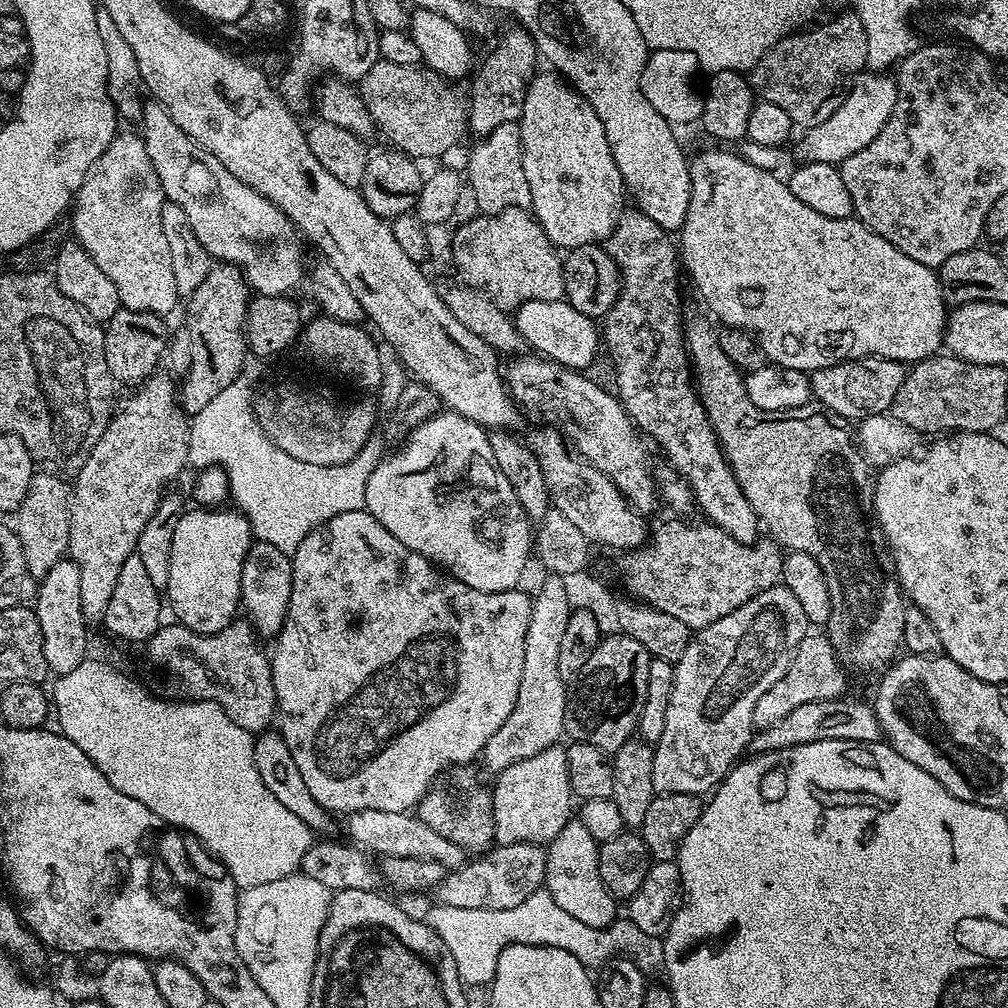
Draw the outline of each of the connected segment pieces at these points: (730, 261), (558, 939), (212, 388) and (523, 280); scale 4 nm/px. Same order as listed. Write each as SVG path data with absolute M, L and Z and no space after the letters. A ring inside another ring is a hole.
M712 147L716 148L710 149L709 152L700 152L696 157L693 155L688 165L690 206L686 210L686 222L678 233L678 256L686 276L692 279L693 286L700 291L701 298L708 303L707 311L717 321L720 319L721 325L740 328L750 333L763 352L765 361L771 362L775 367L809 374L847 360L863 360L866 356L878 356L881 360L899 360L901 364L911 366L941 351L944 344L945 321L950 312L944 303L940 277L933 269L927 268L922 262L914 262L914 258L902 254L902 250L886 242L886 238L874 234L874 230L867 228L861 220L826 218L826 214L818 214L818 210L810 210L806 202L800 201L792 193L787 182L776 177L775 171L754 166L739 151L727 152L724 149L727 147Z
M539 890L530 894L524 902L510 909L466 909L439 902L426 915L426 922L446 942L446 950L458 966L458 974L465 985L491 985L498 954L507 944L533 944L534 946L554 946L566 950L578 958L589 970L599 970L617 956L627 956L635 960L636 965L646 974L660 972L664 967L664 942L661 937L649 937L641 927L629 918L617 918L604 928L586 926L566 914L549 892Z
M223 262L213 263L202 286L186 297L186 325L190 330L192 359L178 388L178 399L185 413L200 412L202 406L206 406L206 402L218 394L218 390L226 390L226 386L230 386L230 382L245 371L244 359L250 356L244 330L249 299L250 289L244 273L233 264Z
M507 208L491 214L476 214L452 236L452 260L461 272L463 283L486 294L490 302L499 308L515 310L531 300L564 299L564 262L555 244L546 238L540 224L531 211L523 208Z

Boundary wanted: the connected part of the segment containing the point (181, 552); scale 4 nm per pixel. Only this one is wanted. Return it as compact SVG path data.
M196 506L193 512L185 510L178 518L174 543L170 546L167 603L168 600L172 603L172 612L176 615L173 617L179 623L203 636L216 636L218 630L230 626L242 604L242 566L254 537L244 513L229 508Z

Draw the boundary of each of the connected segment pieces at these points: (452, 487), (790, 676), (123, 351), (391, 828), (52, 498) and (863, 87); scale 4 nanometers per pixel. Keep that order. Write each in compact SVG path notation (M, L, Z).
M441 410L431 416L429 420L423 420L418 427L411 429L407 436L408 441L405 442L404 448L398 449L393 456L392 453L385 455L380 465L374 470L374 474L370 474L370 480L366 482L366 498L364 499L366 511L378 522L382 522L382 526L386 526L386 530L390 530L390 534L394 534L394 538L398 538L398 542L402 542L402 546L410 546L410 550L414 550L414 554L422 554L422 558L426 558L431 564L455 576L456 579L466 582L466 586L474 586L474 590L483 592L513 591L519 585L516 583L524 576L528 555L529 558L533 555L534 528L528 515L524 512L524 507L518 502L518 498L514 498L514 490L510 486L510 482L506 482L506 474L502 474L502 470L498 470L498 462L494 459L494 450L490 450L488 432L480 425L475 424L473 420L462 418L456 412Z
M809 634L802 638L786 674L758 698L754 706L753 729L769 728L774 722L782 722L786 714L791 714L798 706L806 706L806 702L822 702L823 700L839 700L845 695L848 688L848 676L840 659L836 657L836 651L830 646L827 635Z
M122 306L114 314L114 318L110 318L103 325L106 366L117 385L139 386L151 376L157 375L159 368L156 367L159 366L160 360L162 364L169 348L170 328L167 328L164 322L164 316Z
M358 810L357 812L347 813L346 820L348 820L349 836L347 836L347 839L353 845L359 846L369 853L375 854L377 857L409 856L410 858L418 858L419 860L436 860L448 870L458 868L461 864L465 863L465 849L454 842L450 842L446 838L442 838L438 834L434 834L434 830L430 830L430 826L426 826L426 822L422 822L419 815L413 814L411 811L387 812L386 810Z
M52 470L40 471L33 475L30 490L26 490L26 498L22 498L22 506L14 513L16 519L14 531L20 540L22 554L26 558L29 577L32 578L43 578L50 570L50 566L65 559L70 542L72 488L69 481L67 484L60 477L63 475Z
M888 74L868 75L872 76L861 75L845 91L844 101L840 103L838 110L834 110L834 114L830 114L830 118L826 118L826 122L803 133L804 137L800 140L801 161L826 162L838 166L843 160L850 158L850 154L866 150L866 146L870 146L870 142L878 138L882 126L886 126L896 105L896 81Z

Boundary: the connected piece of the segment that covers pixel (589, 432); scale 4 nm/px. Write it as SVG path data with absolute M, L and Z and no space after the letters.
M524 354L513 360L516 361L506 368L506 383L517 405L527 415L529 412L532 416L541 416L545 425L559 429L583 459L615 482L616 489L637 512L654 511L658 505L654 468L648 465L641 433L619 399L602 385L595 384L583 371L564 368L536 354Z

